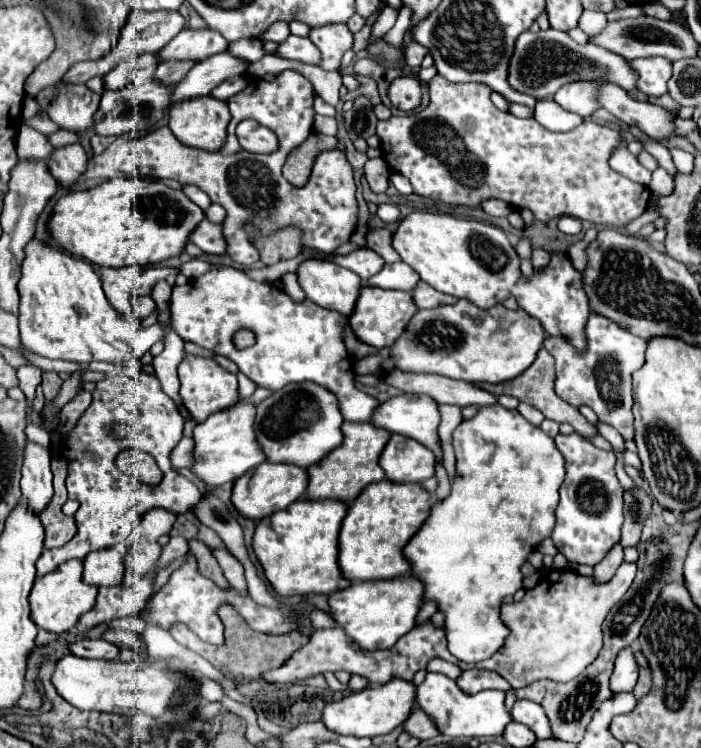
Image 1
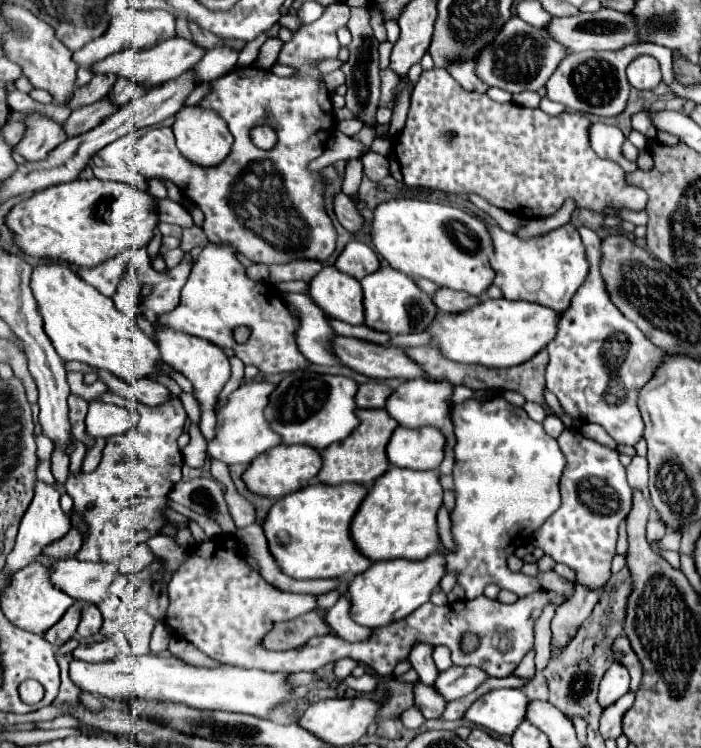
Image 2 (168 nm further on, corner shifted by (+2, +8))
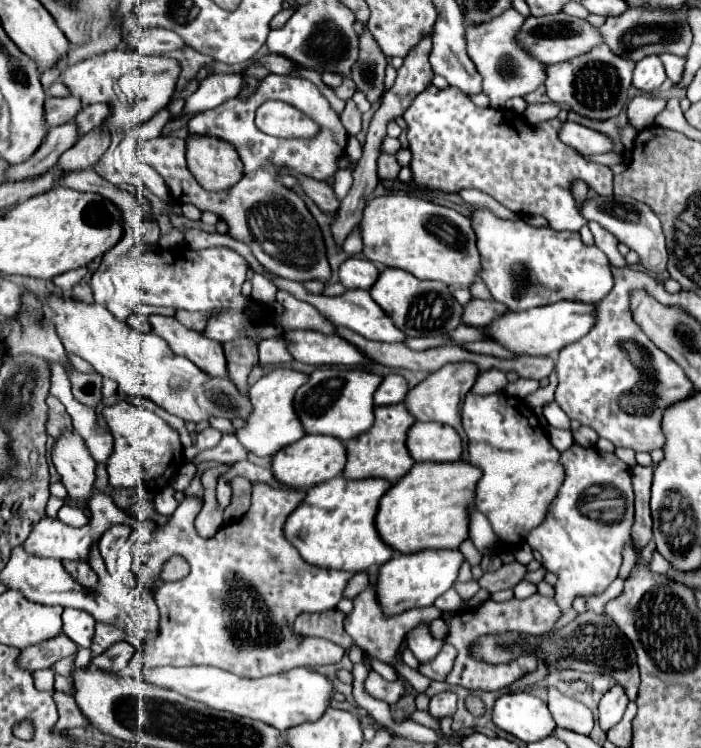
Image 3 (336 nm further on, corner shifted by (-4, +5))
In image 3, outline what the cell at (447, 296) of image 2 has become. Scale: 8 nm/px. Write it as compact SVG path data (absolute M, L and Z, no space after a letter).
M472 297L470 303L464 305L464 313L462 313L462 323L470 325L470 327L486 327L490 325L496 317L500 317L502 313L506 313L508 309L498 303L498 301L484 301L484 299L476 299Z

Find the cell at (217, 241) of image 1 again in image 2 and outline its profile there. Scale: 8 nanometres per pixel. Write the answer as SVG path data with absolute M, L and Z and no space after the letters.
M170 198L158 200L158 216L160 216L160 222L178 224L178 226L182 226L182 228L192 228L192 226L194 226L190 212L188 212L184 206L172 202Z

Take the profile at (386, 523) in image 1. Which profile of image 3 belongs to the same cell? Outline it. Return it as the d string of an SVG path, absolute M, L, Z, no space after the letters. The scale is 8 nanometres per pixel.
M468 461L454 463L414 463L380 499L376 531L380 539L398 553L418 553L424 549L458 549L468 537L468 507L474 501L474 487L480 469Z

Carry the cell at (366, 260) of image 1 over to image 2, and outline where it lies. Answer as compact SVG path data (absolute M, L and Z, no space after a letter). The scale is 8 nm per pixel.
M350 242L342 250L334 266L344 274L354 276L356 280L362 280L366 274L376 272L380 268L380 262L378 254L372 248L368 248L362 242Z

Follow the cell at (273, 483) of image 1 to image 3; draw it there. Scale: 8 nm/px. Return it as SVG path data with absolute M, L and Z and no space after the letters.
M304 435L296 443L280 449L272 455L272 475L290 489L308 489L338 477L346 463L346 447L340 439L326 435Z

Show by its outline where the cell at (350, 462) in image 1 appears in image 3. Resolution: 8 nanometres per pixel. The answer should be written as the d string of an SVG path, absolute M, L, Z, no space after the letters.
M404 403L376 407L374 415L376 415L374 425L366 433L362 433L346 443L348 459L346 459L346 467L344 467L342 475L350 481L354 481L354 479L384 479L392 485L402 475L406 475L406 471L410 471L410 467L414 465L414 461L410 459L410 455L406 451L406 433L410 429L410 425L414 423L414 417L406 411Z

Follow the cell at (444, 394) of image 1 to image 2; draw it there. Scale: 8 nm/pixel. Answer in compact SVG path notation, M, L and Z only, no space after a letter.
M336 336L332 342L334 356L348 368L368 376L368 378L428 378L418 364L414 364L400 348L380 346L358 338Z

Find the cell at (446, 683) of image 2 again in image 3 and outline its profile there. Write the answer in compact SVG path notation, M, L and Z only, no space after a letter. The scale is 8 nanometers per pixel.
M442 691L442 693L438 693L438 695L434 695L434 697L430 699L430 709L428 709L428 711L430 711L436 719L446 717L446 715L452 715L452 713L456 711L456 701L458 701L456 693L452 693L452 691Z

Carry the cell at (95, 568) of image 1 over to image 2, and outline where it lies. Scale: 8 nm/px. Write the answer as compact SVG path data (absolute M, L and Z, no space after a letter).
M60 560L50 564L50 580L56 588L78 602L100 604L108 596L108 586L116 578L118 568L106 562Z

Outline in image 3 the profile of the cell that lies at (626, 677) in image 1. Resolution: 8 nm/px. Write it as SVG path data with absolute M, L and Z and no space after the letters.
M618 683L608 691L604 693L604 697L600 699L600 705L598 705L598 723L604 731L608 731L610 727L614 727L614 723L618 723L624 715L624 709L628 705L628 697L626 697L626 691L624 687L620 687Z

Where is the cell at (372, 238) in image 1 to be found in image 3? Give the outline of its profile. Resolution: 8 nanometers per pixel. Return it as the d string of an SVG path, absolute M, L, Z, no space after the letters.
M296 175L296 177L300 179L304 193L306 193L326 215L336 217L338 207L340 207L340 199L336 197L334 189L332 189L328 183L310 179L310 177L306 177L306 175Z

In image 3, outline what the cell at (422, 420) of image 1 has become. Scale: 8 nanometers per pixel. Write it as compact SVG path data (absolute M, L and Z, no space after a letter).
M452 363L450 367L444 367L442 371L430 373L422 383L412 387L404 397L404 405L416 421L436 421L436 423L450 425L458 431L458 435L462 437L462 457L460 457L462 461L468 459L468 437L460 423L460 403L462 403L460 395L466 395L470 391L476 377L478 377L478 371L474 371L470 363L456 363L456 365Z

